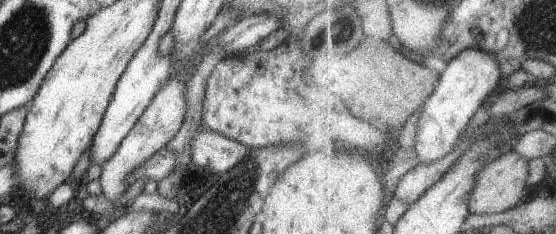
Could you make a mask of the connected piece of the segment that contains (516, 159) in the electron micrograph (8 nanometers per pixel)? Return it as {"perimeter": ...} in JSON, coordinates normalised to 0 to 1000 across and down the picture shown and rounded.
{"perimeter":[[[917,650],[888,679],[871,714],[863,761],[856,774],[856,812],[849,816],[849,910],[897,915],[935,880],[948,829],[950,765],[953,765],[953,688],[935,654]]]}

